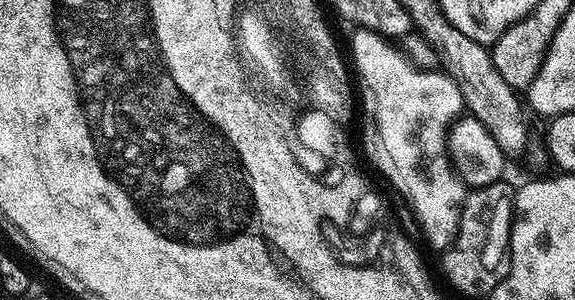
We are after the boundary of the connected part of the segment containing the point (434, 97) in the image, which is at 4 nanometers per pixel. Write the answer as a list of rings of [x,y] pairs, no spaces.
[[[356,28],[354,32],[355,34],[351,37],[351,55],[349,51],[350,60],[355,60],[355,67],[353,63],[354,72],[357,74],[357,77],[367,77],[367,85],[371,85],[371,89],[375,89],[375,101],[379,101],[379,125],[383,125],[383,145],[387,145],[386,184],[389,185],[392,181],[395,181],[395,184],[391,186],[391,189],[394,190],[396,194],[400,193],[400,195],[403,196],[404,203],[411,208],[411,213],[415,216],[415,221],[419,224],[419,229],[423,232],[424,239],[427,240],[436,251],[448,249],[453,243],[453,239],[459,230],[461,211],[463,210],[463,200],[465,200],[469,192],[468,186],[464,185],[463,179],[459,175],[459,170],[455,167],[455,162],[451,159],[451,151],[449,148],[451,128],[459,120],[465,109],[460,85],[454,80],[454,78],[448,76],[446,72],[433,69],[419,69],[418,66],[413,64],[413,62],[407,58],[407,55],[403,52],[402,48],[395,46],[394,49],[394,47],[391,46],[394,44],[392,44],[388,38],[382,37],[380,33],[374,33],[368,29],[361,28]]]

